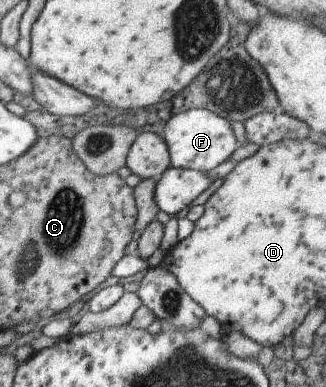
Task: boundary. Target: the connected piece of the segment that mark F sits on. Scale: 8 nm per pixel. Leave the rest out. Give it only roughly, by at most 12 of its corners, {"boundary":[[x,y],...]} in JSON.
{"boundary":[[206,109],[173,114],[160,135],[169,166],[208,172],[239,147]]}

